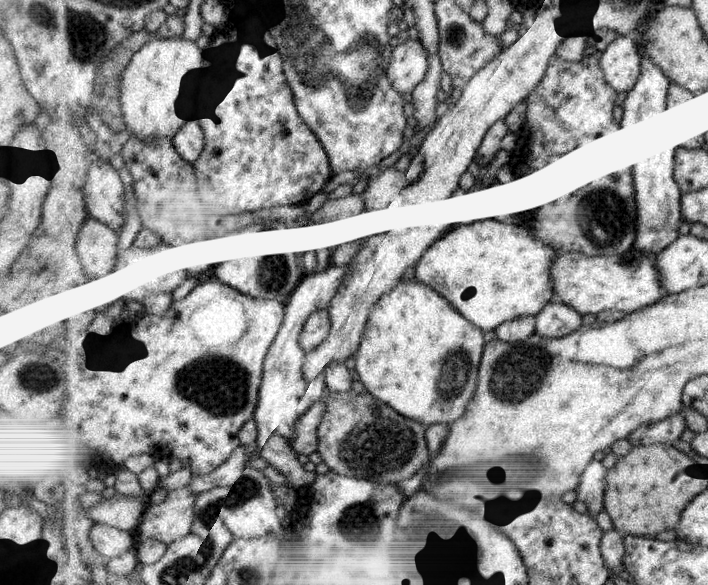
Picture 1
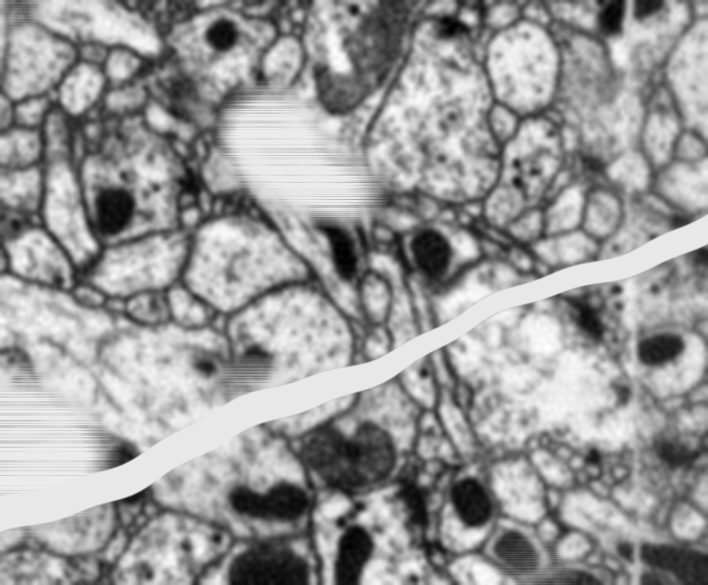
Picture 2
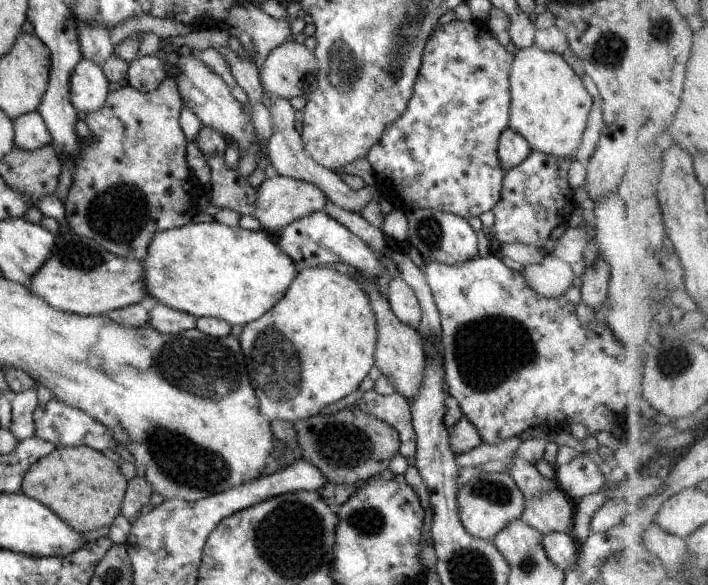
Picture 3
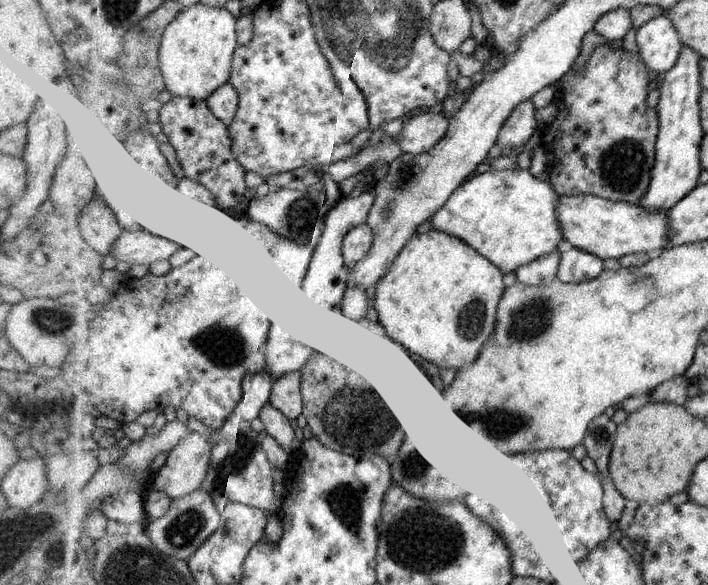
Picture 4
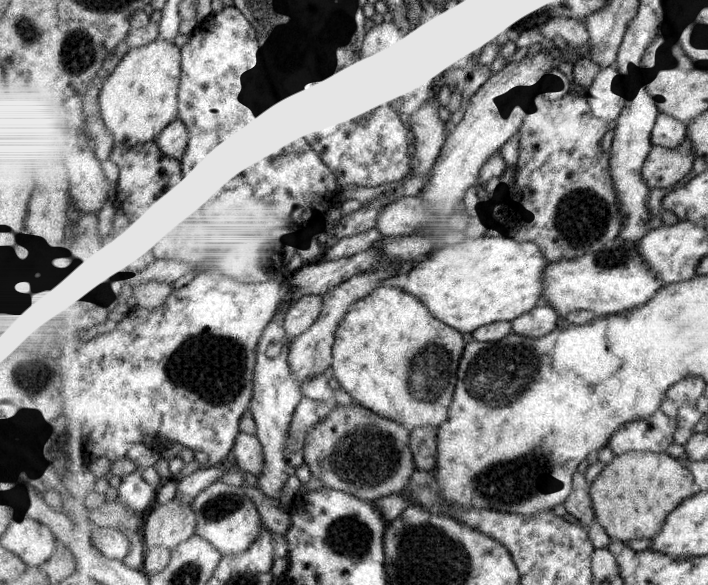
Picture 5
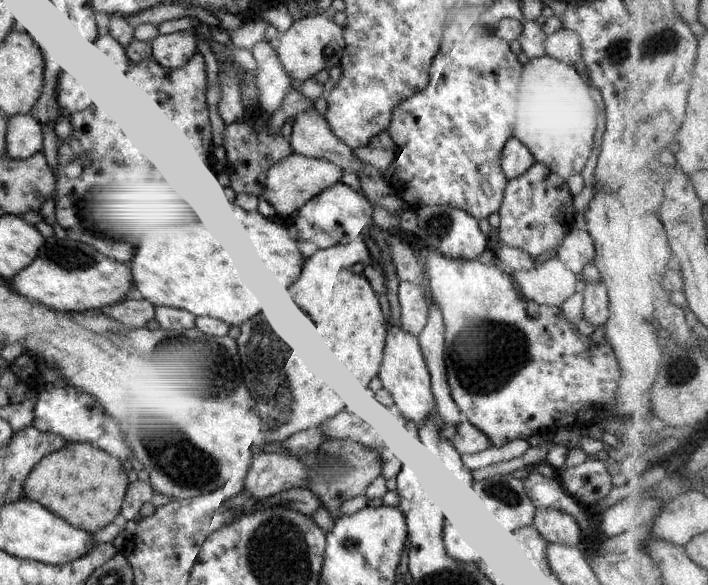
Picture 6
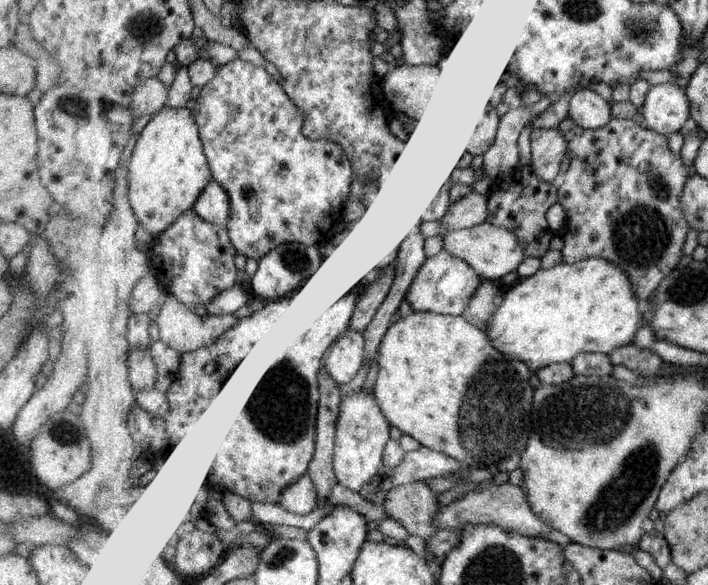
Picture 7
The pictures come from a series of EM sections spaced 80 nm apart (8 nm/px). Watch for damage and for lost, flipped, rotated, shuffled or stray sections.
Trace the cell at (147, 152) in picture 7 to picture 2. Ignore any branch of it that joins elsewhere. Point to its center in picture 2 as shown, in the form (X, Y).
(522, 64)

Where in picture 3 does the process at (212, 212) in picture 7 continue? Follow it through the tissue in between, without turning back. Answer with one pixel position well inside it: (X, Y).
(511, 150)

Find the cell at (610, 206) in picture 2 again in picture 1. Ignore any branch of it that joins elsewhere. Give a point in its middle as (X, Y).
(98, 245)

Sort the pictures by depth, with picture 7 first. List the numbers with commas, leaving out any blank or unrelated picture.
7, 6, 3, 5, 1, 4, 2

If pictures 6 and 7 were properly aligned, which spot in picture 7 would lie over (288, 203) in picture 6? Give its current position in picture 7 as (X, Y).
(489, 268)

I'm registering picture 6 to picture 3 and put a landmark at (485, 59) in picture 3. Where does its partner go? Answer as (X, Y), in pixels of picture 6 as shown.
(489, 61)

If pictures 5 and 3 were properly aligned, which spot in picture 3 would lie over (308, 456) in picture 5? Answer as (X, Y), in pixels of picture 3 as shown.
(397, 445)

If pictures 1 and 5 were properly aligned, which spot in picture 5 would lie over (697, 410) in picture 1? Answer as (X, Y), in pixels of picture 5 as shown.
(685, 412)

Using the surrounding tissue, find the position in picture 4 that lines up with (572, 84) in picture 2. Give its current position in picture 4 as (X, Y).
(152, 61)

